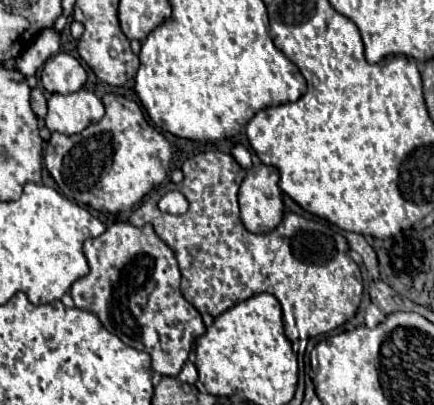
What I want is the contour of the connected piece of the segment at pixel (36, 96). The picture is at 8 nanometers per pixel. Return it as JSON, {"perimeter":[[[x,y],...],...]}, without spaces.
{"perimeter":[[[37,87],[31,91],[31,107],[33,107],[33,113],[37,117],[41,117],[41,119],[45,117],[45,113],[47,113],[47,99]]]}

